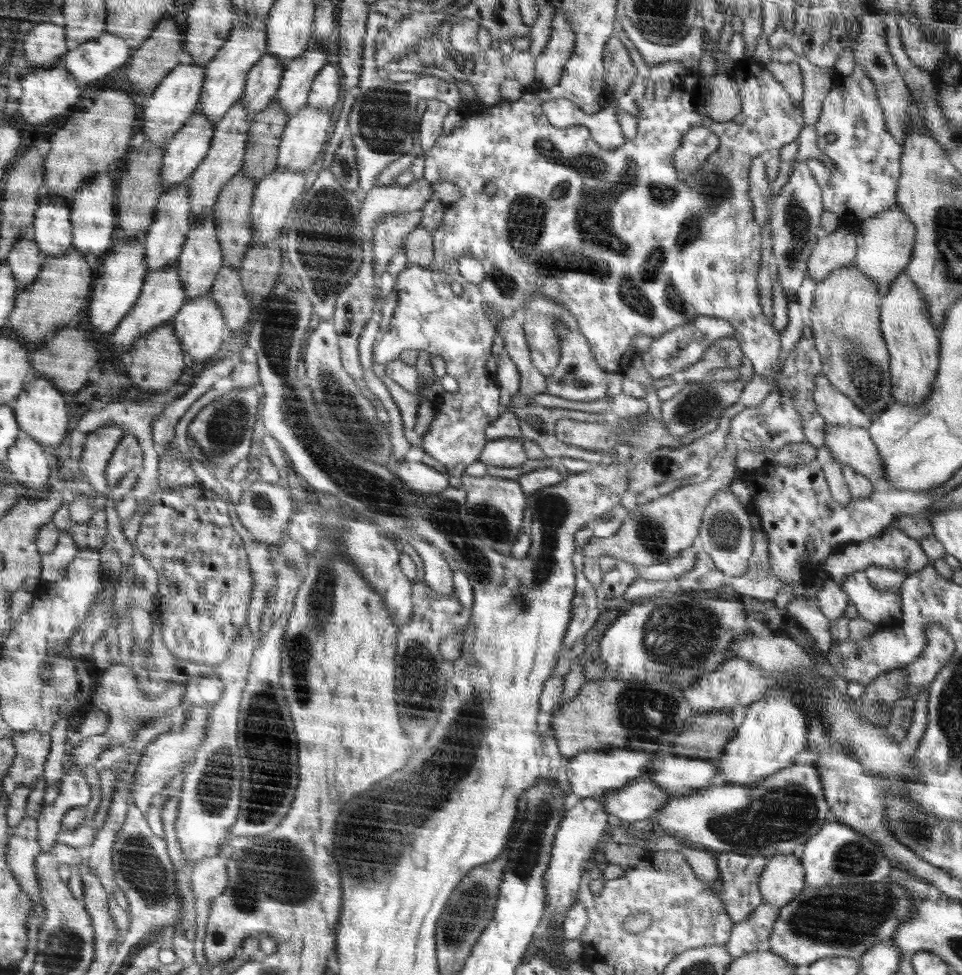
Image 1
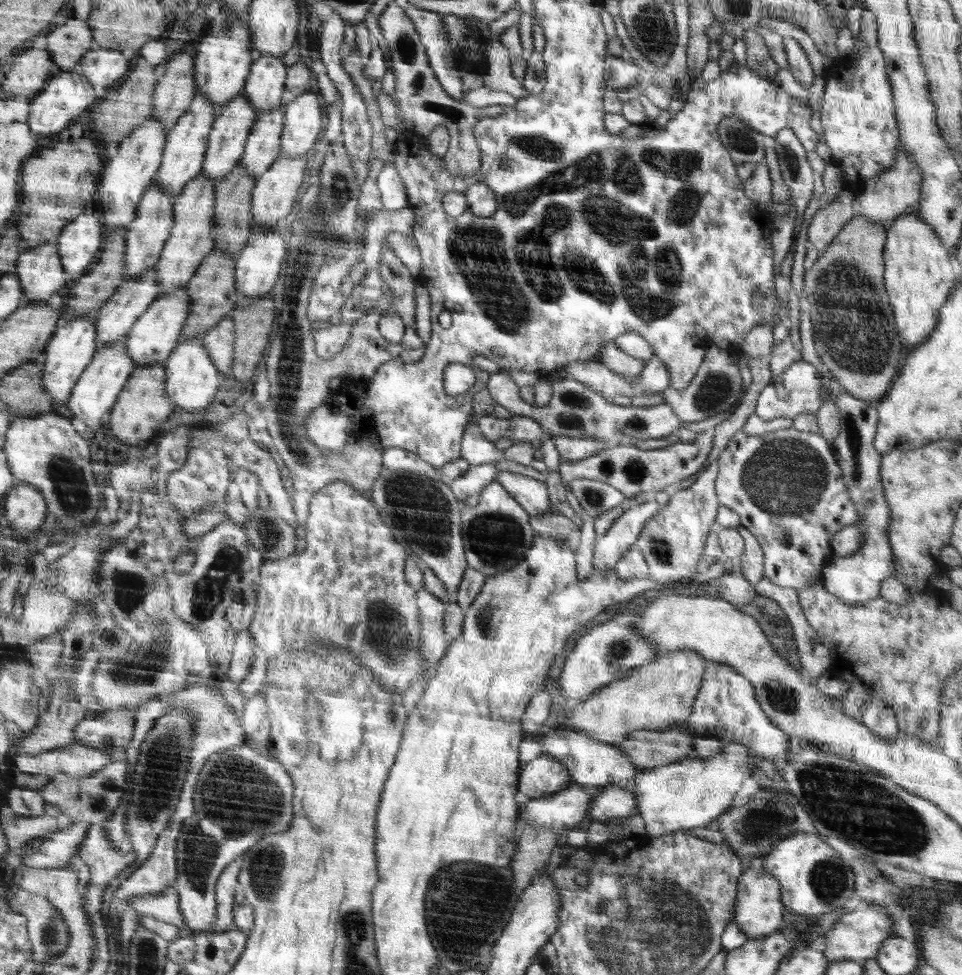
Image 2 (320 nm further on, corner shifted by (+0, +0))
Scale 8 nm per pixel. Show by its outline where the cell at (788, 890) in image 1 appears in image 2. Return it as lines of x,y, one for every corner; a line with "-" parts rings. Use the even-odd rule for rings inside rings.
754,859
739,879
738,899
733,914
740,930
745,932
749,941
774,934
783,924
784,907
783,888
779,881
770,872
764,871
762,860

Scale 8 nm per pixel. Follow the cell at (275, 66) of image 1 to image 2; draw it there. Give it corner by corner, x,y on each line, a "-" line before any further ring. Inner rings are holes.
241,92
230,103
223,106
222,110
218,112
218,118
216,118
214,128
212,128
209,136
202,170
205,176
215,177
215,180
219,182
238,166
256,118
254,105
252,105
252,101
250,101
250,97
247,96
246,92

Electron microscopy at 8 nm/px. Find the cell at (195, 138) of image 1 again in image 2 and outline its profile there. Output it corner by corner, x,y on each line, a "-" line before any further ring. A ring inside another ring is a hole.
157,182
153,183
144,195
143,202
140,203
138,218
128,227
127,274
124,281
128,278
138,278
155,268
167,240
172,235
171,231
175,226
175,199
174,196
169,196
167,191
162,189

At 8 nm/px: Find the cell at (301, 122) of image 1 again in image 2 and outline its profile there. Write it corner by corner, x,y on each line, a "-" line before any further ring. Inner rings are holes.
280,156
260,178
257,178
251,200
254,224
276,224
276,222
282,222
282,218
292,212
298,190
300,190
302,182
305,182
304,172
306,172
304,156
294,158

